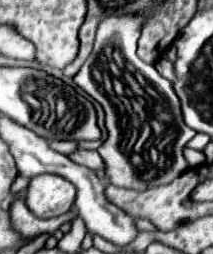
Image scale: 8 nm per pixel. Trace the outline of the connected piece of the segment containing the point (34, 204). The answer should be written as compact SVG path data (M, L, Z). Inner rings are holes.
M56 174L34 176L26 188L26 206L38 218L52 218L68 212L74 198L76 188L72 182Z

